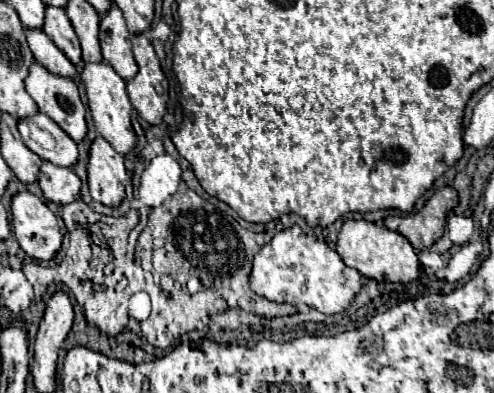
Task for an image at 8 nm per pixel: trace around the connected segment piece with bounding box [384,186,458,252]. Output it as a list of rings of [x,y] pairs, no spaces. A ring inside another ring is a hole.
[[[446,186],[436,190],[420,212],[406,216],[388,216],[384,222],[390,230],[396,230],[408,238],[416,252],[422,252],[428,250],[438,238],[442,238],[446,228],[446,214],[450,214],[456,206],[458,192]]]

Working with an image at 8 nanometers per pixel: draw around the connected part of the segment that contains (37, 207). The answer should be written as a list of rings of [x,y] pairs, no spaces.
[[[32,192],[12,198],[12,228],[20,248],[38,262],[52,260],[62,244],[62,232],[50,208]]]

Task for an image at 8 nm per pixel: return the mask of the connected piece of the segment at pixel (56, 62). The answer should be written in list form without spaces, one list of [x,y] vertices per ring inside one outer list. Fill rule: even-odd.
[[[26,30],[30,50],[34,54],[34,60],[44,66],[48,72],[64,78],[74,78],[76,68],[74,64],[56,48],[56,44],[42,32],[42,30]]]

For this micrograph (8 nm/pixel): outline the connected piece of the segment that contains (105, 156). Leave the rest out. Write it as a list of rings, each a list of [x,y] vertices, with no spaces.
[[[96,138],[88,162],[90,196],[104,206],[120,206],[126,188],[124,156],[118,154],[104,138]]]

